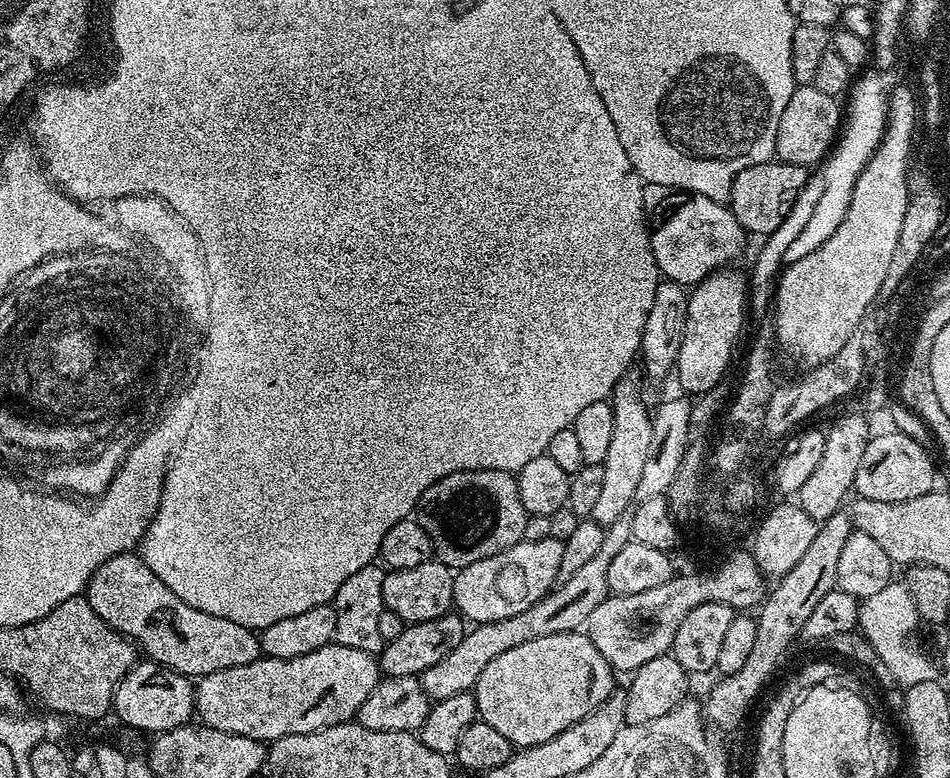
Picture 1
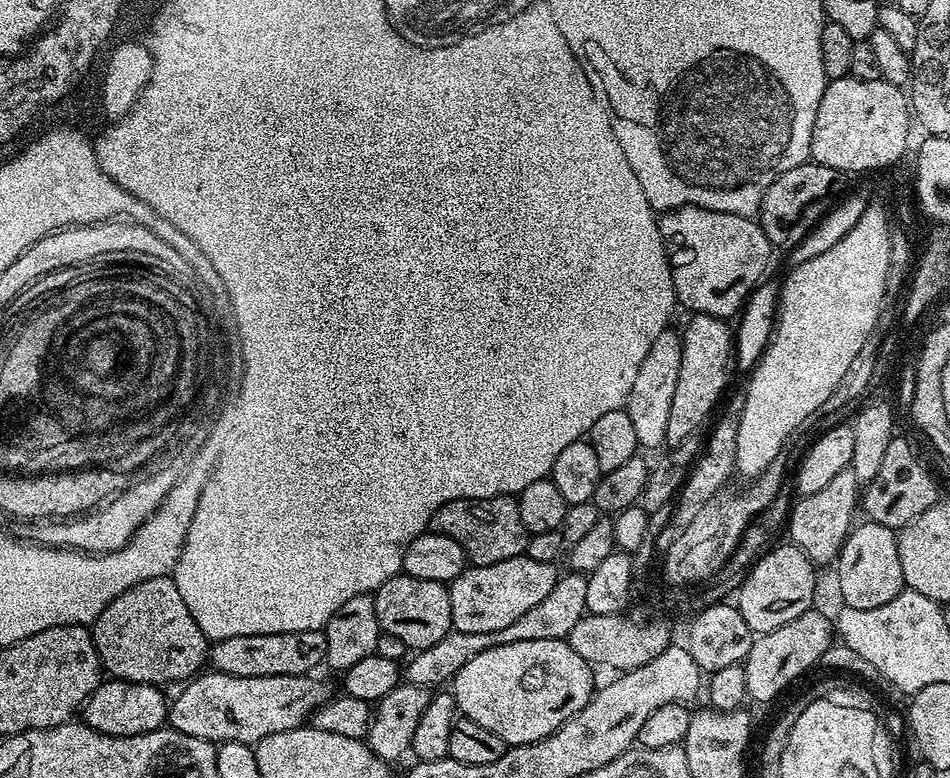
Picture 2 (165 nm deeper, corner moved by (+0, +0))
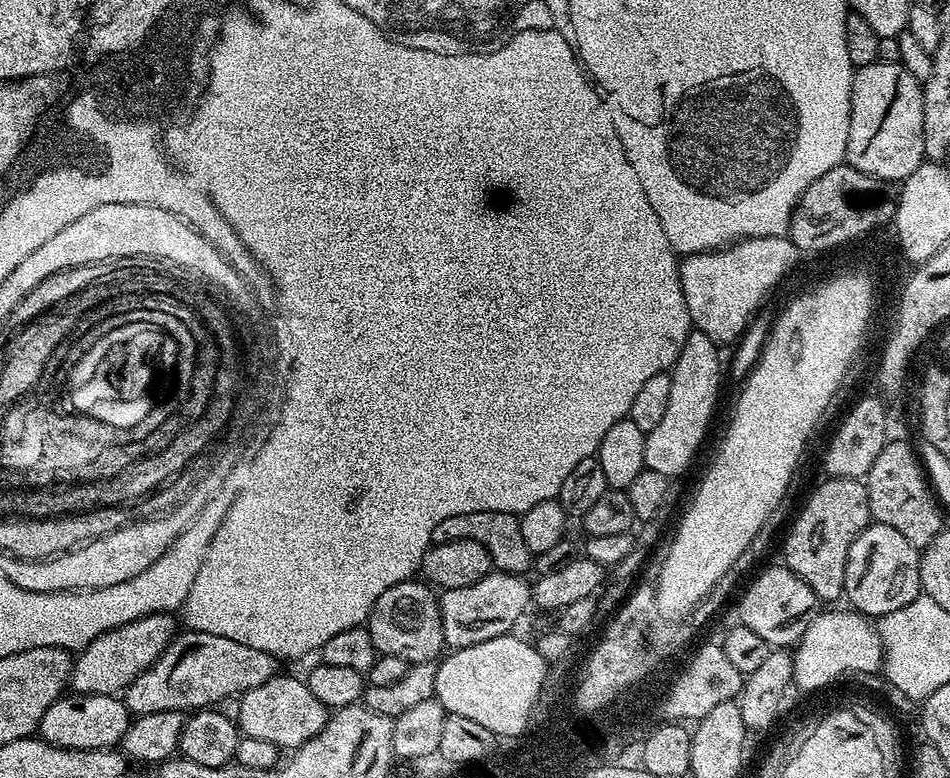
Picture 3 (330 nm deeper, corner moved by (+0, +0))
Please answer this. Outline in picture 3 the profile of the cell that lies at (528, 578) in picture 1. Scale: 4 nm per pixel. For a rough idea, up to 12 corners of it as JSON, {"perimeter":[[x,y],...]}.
{"perimeter":[[492,570],[438,599],[445,645],[509,635],[530,608],[520,574]]}

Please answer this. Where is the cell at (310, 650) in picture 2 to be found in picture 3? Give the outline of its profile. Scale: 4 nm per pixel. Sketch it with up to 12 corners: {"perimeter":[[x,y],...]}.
{"perimeter":[[184,630],[122,693],[191,714],[277,675],[277,657]]}

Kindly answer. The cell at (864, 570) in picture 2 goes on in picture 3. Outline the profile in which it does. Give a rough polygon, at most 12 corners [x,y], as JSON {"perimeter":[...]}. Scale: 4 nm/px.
{"perimeter":[[869,523],[846,558],[844,596],[869,618],[914,602],[920,552]]}

